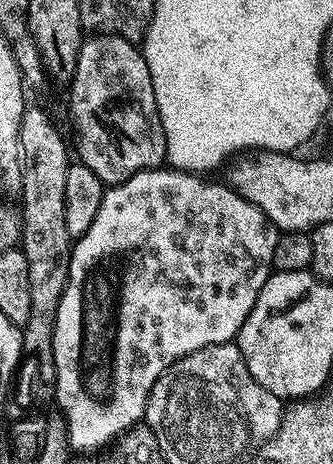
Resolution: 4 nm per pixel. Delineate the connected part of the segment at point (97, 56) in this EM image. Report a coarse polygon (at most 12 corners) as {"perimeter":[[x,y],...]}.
{"perimeter":[[84,38],[78,158],[105,185],[164,166],[142,50]]}

